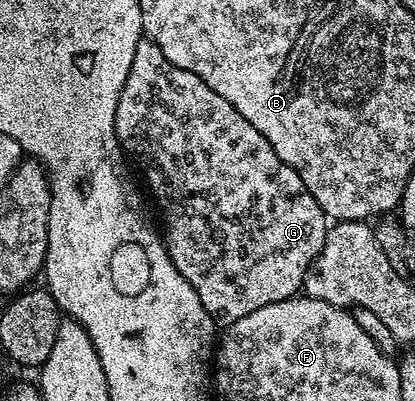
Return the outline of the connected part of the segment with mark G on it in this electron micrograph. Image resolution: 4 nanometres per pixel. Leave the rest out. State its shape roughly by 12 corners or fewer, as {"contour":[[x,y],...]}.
{"contour":[[141,37],[114,128],[217,324],[297,297],[329,219]]}

